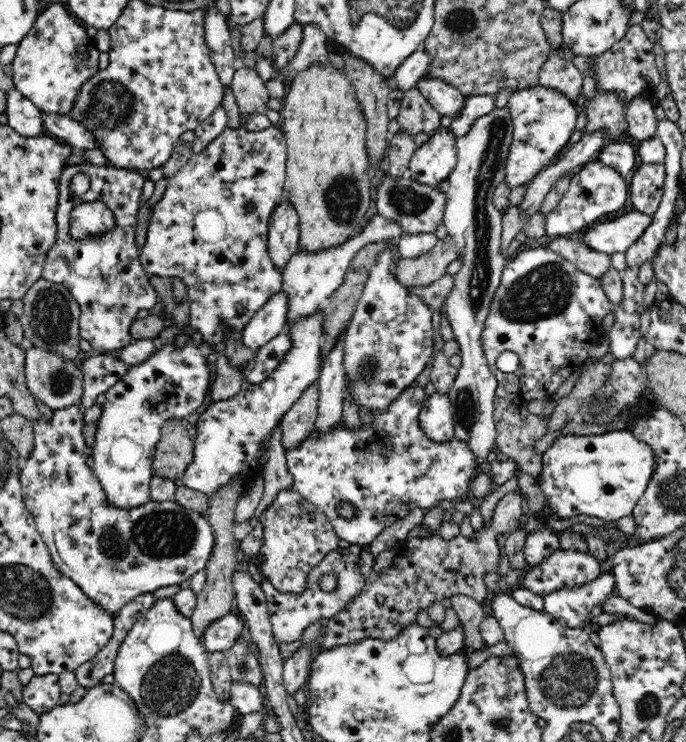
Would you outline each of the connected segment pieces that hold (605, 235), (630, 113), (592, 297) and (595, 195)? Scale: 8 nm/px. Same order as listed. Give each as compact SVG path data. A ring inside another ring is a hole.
M637 210L624 213L616 219L598 223L589 228L578 241L594 252L610 256L626 249L644 232L650 224L651 216Z
M644 93L636 94L627 102L627 138L637 143L656 136L659 124L655 114L656 103Z
M541 247L520 249L502 267L500 284L494 293L482 332L484 354L489 369L497 380L496 396L525 407L532 400L552 399L556 390L570 378L570 374L590 359L589 350L601 342L602 319L614 310L614 306L615 304L606 296L600 279L578 270L572 262L556 251ZM503 350L515 352L520 357L516 372L502 372L497 367L496 359Z
M598 160L588 161L571 177L567 188L559 203L547 214L544 228L548 235L567 235L586 228L592 222L602 220L604 216L618 212L624 208L628 200L628 184L625 176L612 167L602 164Z

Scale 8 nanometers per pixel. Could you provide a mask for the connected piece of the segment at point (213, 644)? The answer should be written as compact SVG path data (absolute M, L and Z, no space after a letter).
M230 612L206 625L202 631L201 639L210 653L214 651L226 652L231 644L234 644L235 638L242 635L245 625L241 616Z

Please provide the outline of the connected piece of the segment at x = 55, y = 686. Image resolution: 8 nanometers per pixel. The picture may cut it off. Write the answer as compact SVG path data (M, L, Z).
M58 675L33 676L23 688L23 699L39 717L60 704Z

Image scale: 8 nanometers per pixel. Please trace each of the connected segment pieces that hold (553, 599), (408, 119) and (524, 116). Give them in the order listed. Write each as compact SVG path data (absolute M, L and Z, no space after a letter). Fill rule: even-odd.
M606 566L599 577L589 583L544 595L543 611L568 628L578 628L594 608L614 595L616 587L616 577Z
M415 87L404 93L400 107L397 117L400 120L400 131L411 135L418 134L418 132L431 135L441 126L440 114Z
M540 84L514 91L507 107L513 117L513 140L506 160L506 184L518 187L534 178L545 167L546 162L556 154L575 131L578 118L577 103L562 92Z

